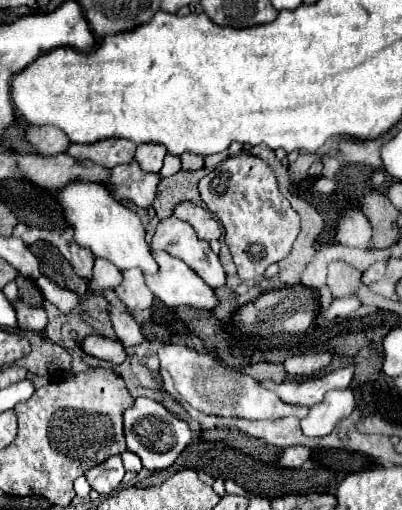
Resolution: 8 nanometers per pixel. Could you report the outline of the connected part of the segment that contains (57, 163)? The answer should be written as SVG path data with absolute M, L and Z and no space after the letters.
M66 153L42 157L42 155L20 155L18 157L20 171L44 187L62 187L72 179L94 181L108 185L110 169L96 165L92 161L76 161Z

